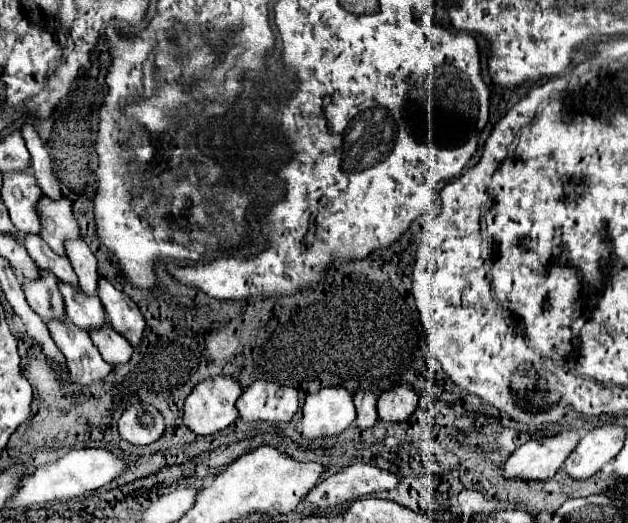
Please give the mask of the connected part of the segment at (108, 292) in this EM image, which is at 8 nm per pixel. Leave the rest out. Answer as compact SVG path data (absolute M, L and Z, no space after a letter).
M102 276L98 280L98 296L108 314L108 322L118 332L122 332L122 336L126 340L130 340L132 346L136 346L142 340L142 330L144 330L144 318L142 318L138 306L124 292L116 290Z

